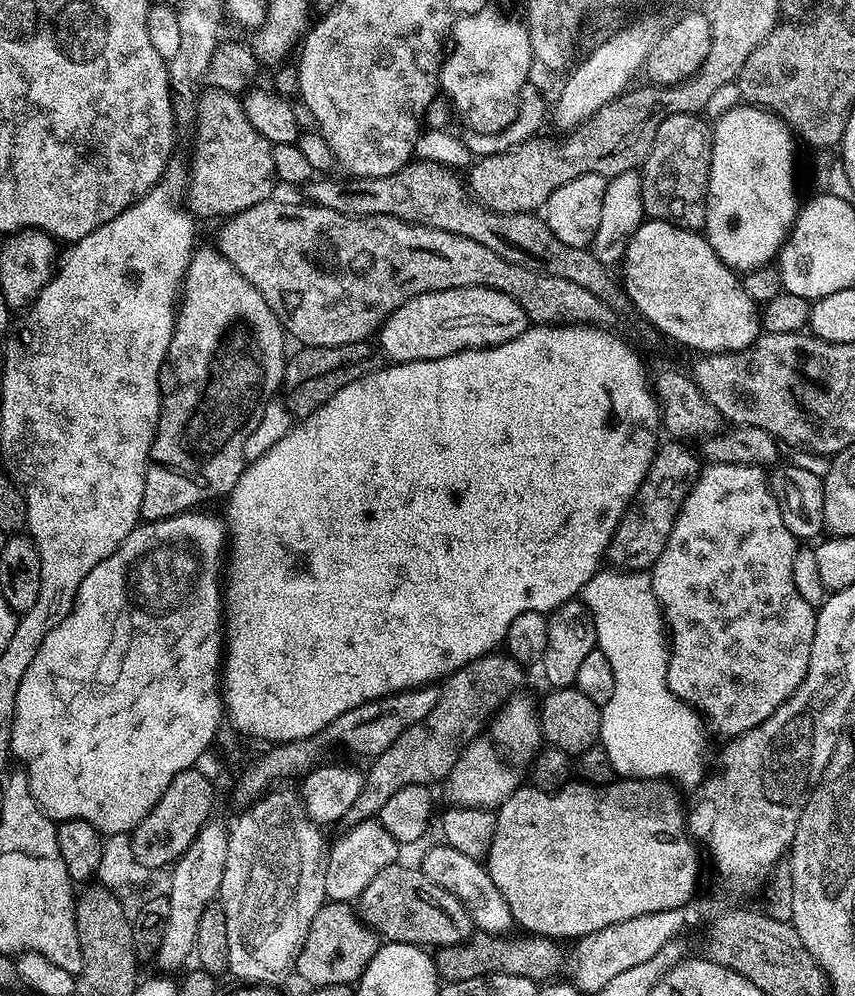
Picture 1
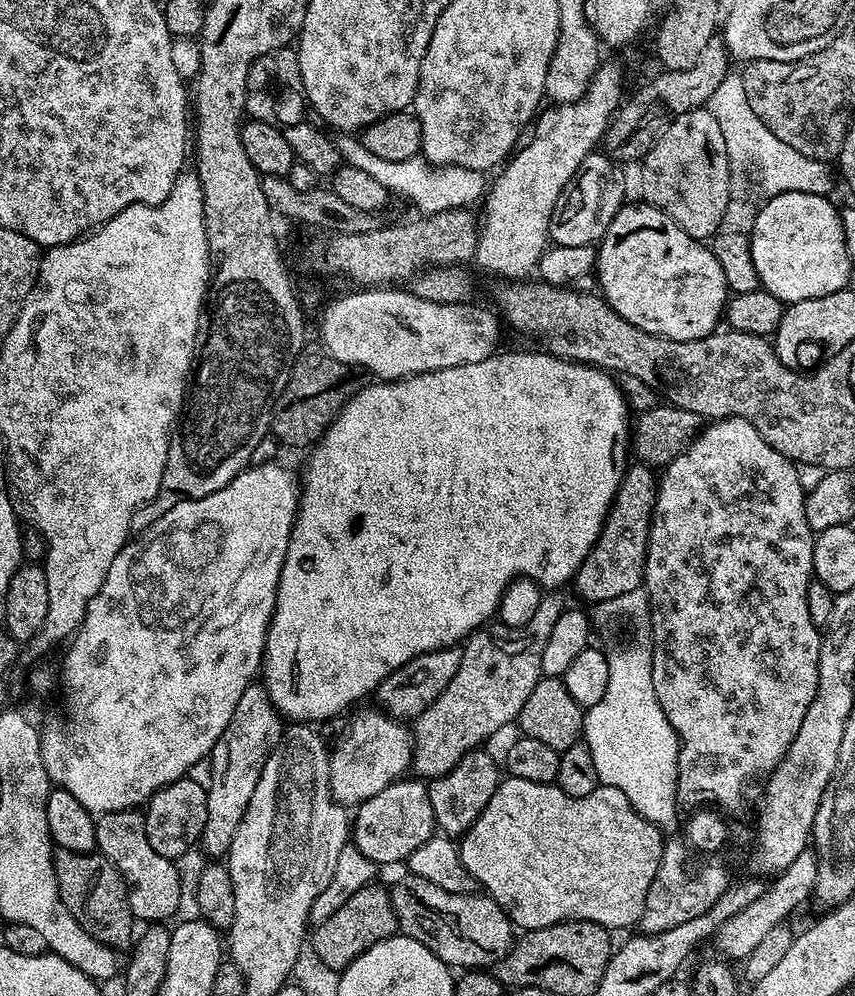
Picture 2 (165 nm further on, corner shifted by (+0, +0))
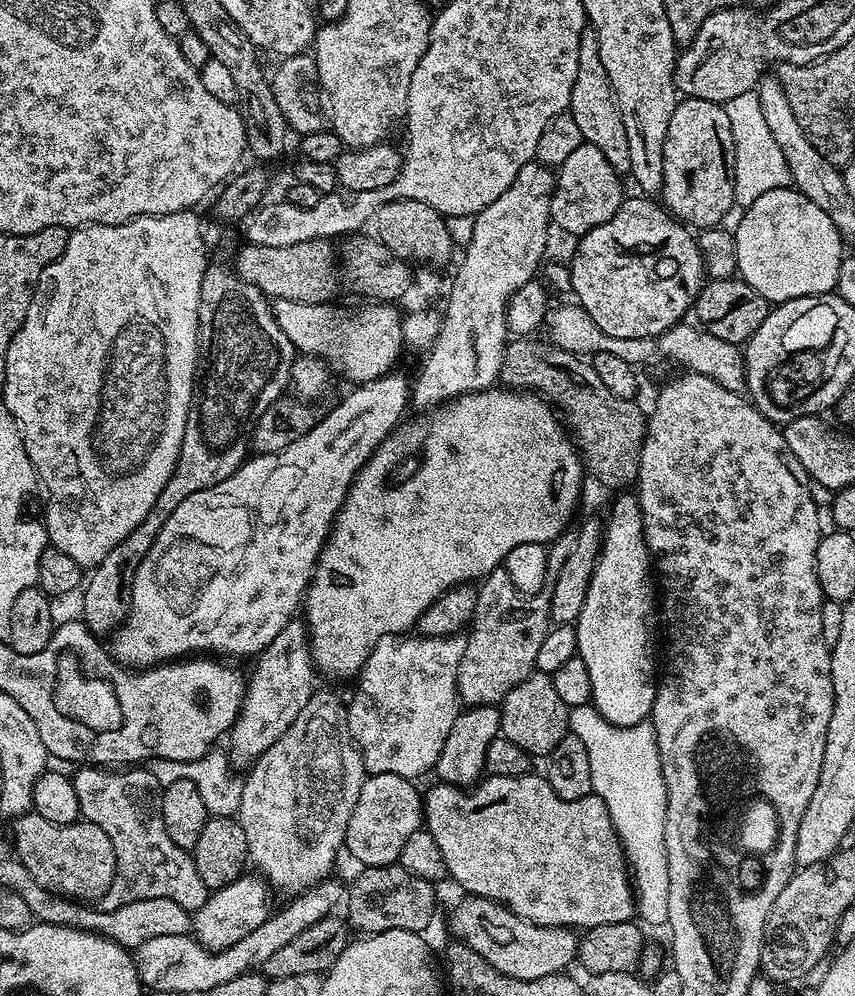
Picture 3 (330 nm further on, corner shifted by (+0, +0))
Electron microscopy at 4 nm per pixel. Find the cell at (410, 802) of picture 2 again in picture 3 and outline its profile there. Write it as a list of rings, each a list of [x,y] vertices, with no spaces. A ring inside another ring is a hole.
[[[368,774],[365,775],[362,782],[362,790],[358,790],[358,802],[354,802],[354,810],[350,814],[350,822],[346,826],[346,838],[344,839],[344,848],[346,852],[349,852],[354,859],[360,863],[360,866],[367,866],[373,868],[374,866],[386,866],[387,864],[395,864],[400,859],[402,854],[402,846],[406,846],[406,842],[409,841],[410,836],[415,832],[421,831],[424,824],[424,802],[422,799],[421,789],[416,789],[417,785],[411,780],[407,780],[404,776],[398,774]]]

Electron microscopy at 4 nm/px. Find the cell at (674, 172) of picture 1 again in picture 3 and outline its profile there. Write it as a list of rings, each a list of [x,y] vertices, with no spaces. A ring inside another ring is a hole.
[[[681,99],[670,117],[662,150],[663,207],[693,229],[715,228],[734,208],[734,174],[735,140],[725,105]]]

